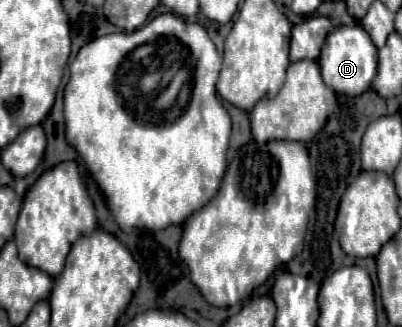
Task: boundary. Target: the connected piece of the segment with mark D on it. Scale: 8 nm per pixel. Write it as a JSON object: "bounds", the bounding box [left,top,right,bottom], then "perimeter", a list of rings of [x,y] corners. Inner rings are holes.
{"bounds":[319,25,377,95],"perimeter":[[[343,25],[333,29],[331,35],[327,35],[327,43],[323,45],[319,67],[323,81],[337,93],[343,95],[361,95],[371,87],[371,81],[377,75],[377,47],[371,43],[371,37],[363,31],[361,25]]]}

